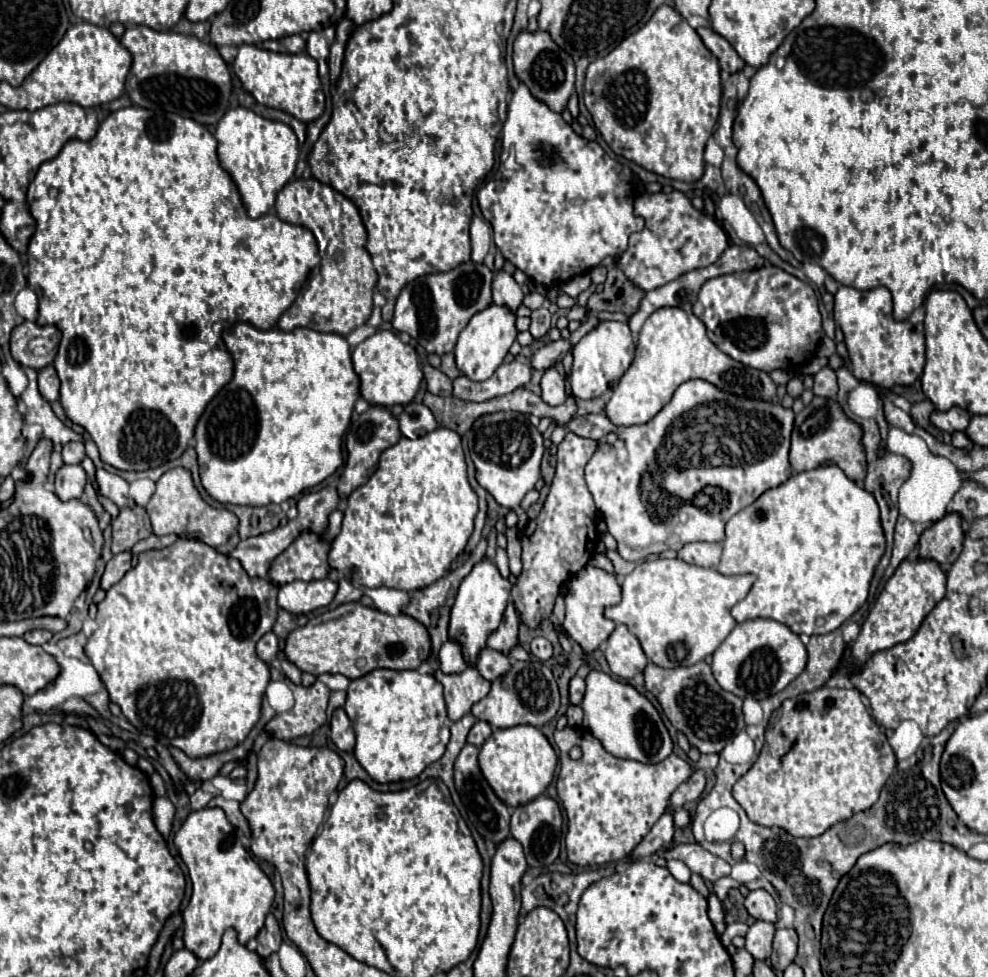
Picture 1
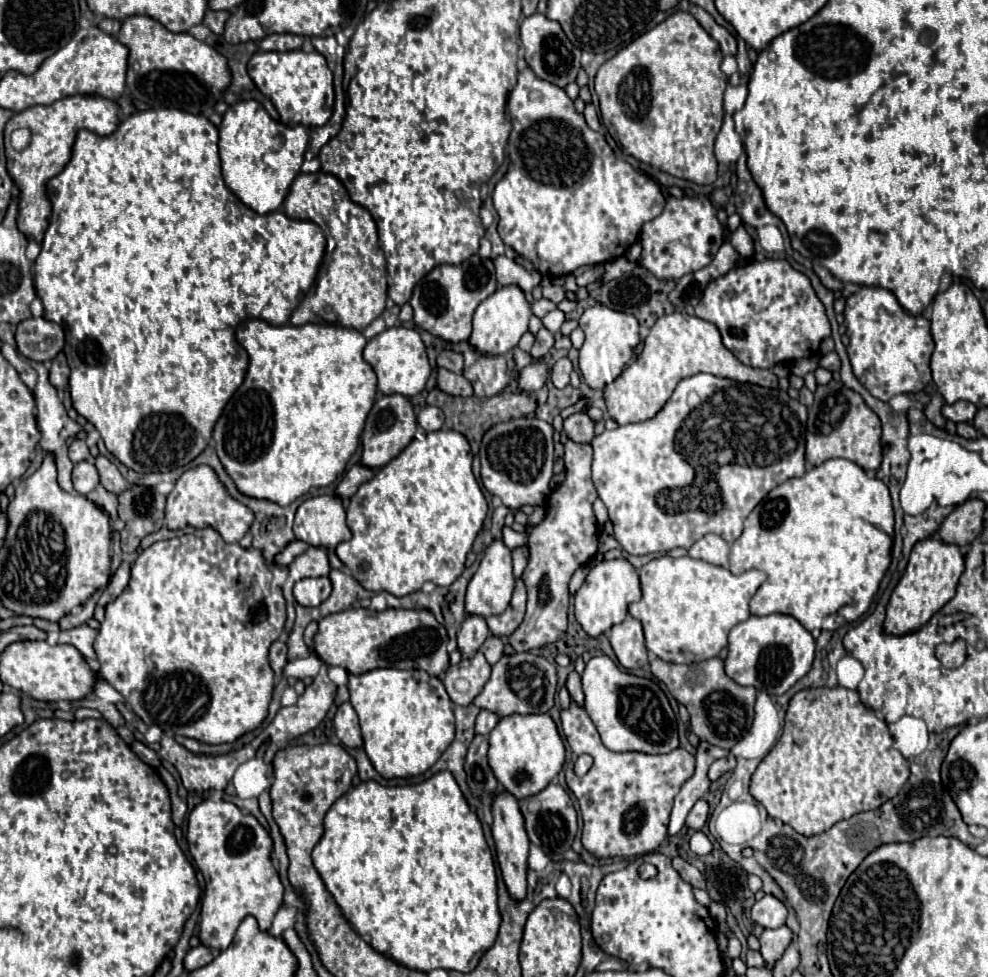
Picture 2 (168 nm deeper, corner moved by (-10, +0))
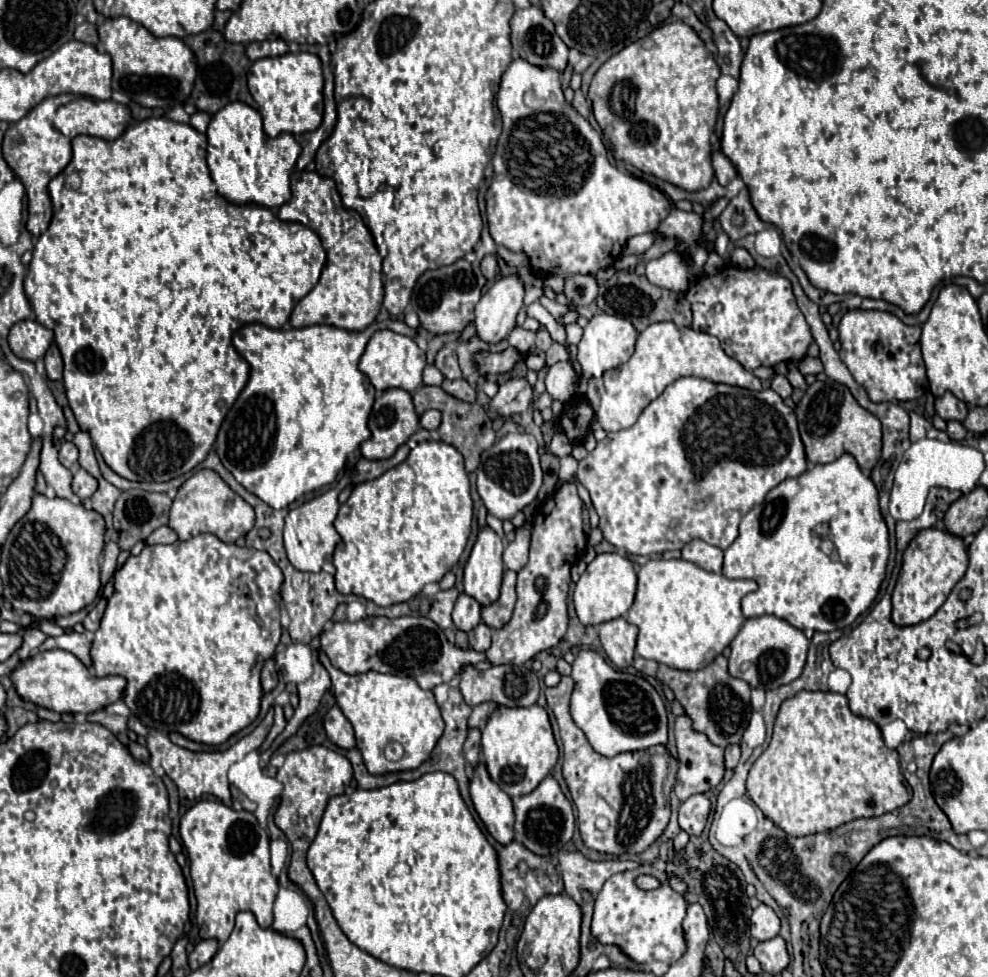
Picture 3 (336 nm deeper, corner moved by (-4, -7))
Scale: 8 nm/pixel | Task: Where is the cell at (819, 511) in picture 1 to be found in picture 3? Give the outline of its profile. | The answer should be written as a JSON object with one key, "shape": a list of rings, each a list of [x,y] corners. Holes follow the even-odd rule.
{"shape":[[[843,453],[833,463],[813,465],[803,475],[773,487],[765,501],[753,507],[739,525],[737,539],[727,547],[723,575],[729,579],[755,579],[759,589],[741,601],[745,617],[775,615],[797,629],[835,631],[849,627],[875,601],[885,579],[889,535],[879,511],[877,487],[861,473],[853,455]]]}

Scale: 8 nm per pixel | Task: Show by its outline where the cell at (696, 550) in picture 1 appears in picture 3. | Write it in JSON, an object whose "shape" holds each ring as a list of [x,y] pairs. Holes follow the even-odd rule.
{"shape":[[[693,539],[689,541],[683,549],[681,549],[683,559],[703,567],[705,571],[713,571],[713,573],[721,573],[721,565],[723,565],[723,551],[719,547],[713,547],[701,539]]]}

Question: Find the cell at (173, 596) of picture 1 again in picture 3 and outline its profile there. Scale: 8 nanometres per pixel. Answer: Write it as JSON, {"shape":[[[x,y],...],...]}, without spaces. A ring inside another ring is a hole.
{"shape":[[[203,533],[197,537],[191,537],[187,541],[175,541],[171,545],[149,545],[145,547],[139,555],[131,555],[113,575],[113,585],[115,591],[111,599],[107,601],[105,615],[101,619],[101,627],[95,633],[93,639],[93,669],[97,677],[107,677],[107,675],[121,675],[127,679],[125,695],[123,701],[127,707],[133,711],[133,715],[147,725],[149,729],[163,729],[167,733],[181,733],[193,741],[207,743],[207,745],[221,745],[225,743],[231,735],[247,727],[249,723],[255,721],[259,715],[259,701],[263,697],[263,689],[259,683],[259,673],[261,667],[267,659],[275,655],[275,647],[281,637],[280,623],[280,601],[281,585],[283,585],[283,573],[277,567],[277,563],[265,553],[257,551],[253,547],[237,547],[233,543],[223,543],[217,535],[213,533]]]}

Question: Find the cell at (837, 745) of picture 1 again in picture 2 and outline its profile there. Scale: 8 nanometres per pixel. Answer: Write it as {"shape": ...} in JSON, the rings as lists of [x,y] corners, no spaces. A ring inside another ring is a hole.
{"shape":[[[843,686],[807,688],[791,698],[783,736],[757,766],[749,792],[759,804],[765,806],[773,820],[789,824],[803,836],[817,836],[827,832],[843,818],[879,808],[885,800],[891,800],[901,790],[907,778],[909,762],[893,746],[893,736],[889,734],[885,720],[877,718],[877,712],[861,702],[857,690]]]}

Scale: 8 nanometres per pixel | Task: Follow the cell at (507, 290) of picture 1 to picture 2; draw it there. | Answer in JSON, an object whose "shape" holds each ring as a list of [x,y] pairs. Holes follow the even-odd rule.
{"shape":[[[505,256],[495,258],[495,268],[497,268],[499,286],[515,284],[523,292],[531,292],[541,282],[541,274],[539,272],[527,272],[521,264],[517,264],[515,260],[509,260]]]}

